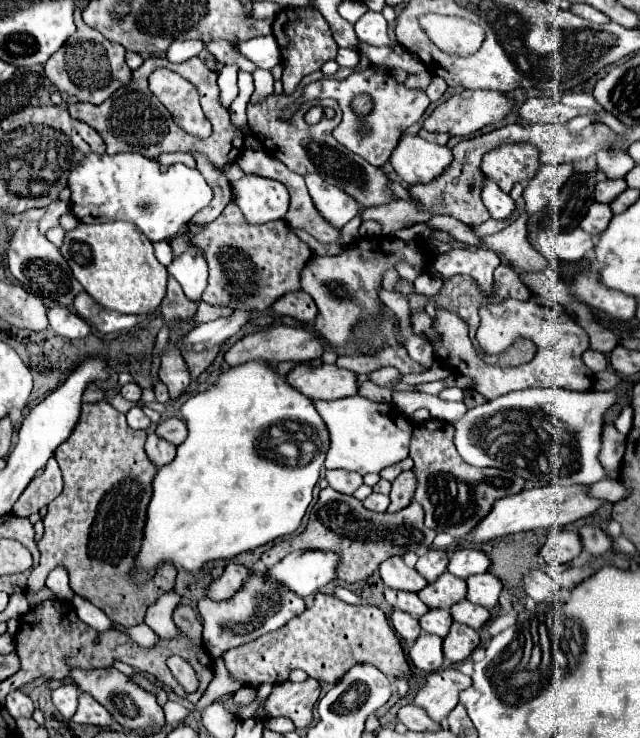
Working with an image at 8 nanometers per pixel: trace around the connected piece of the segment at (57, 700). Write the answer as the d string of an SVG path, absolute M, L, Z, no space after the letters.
M64 683L56 691L52 691L52 701L62 717L70 719L78 707L78 687L74 683Z

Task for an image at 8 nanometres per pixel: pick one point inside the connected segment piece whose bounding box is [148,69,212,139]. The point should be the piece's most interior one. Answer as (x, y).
(179, 96)

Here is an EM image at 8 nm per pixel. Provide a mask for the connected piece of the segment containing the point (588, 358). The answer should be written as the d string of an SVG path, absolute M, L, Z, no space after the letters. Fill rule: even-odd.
M588 349L584 355L582 355L582 361L584 365L594 371L594 373L600 373L600 371L606 371L608 369L608 359L604 353L598 353L598 351L592 351Z

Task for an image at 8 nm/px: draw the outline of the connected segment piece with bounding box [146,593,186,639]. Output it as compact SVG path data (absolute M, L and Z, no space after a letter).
M170 593L164 595L162 601L154 603L148 611L146 611L146 625L152 627L162 639L184 639L186 635L176 627L172 613L176 609L176 605L180 603L178 593Z

